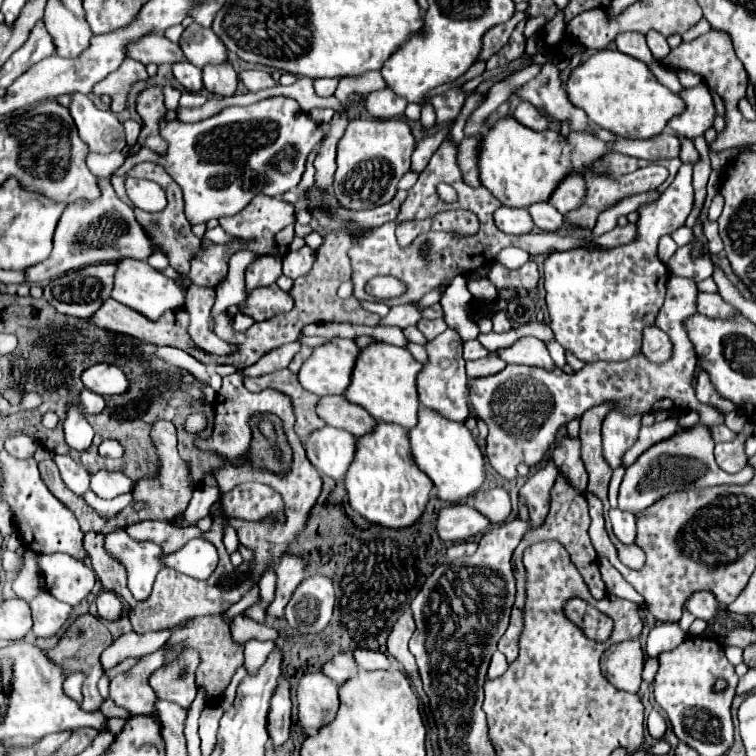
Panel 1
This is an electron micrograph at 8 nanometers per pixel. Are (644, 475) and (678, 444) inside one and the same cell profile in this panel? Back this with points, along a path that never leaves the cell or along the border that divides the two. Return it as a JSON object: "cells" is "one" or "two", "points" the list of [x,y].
{"cells":"one","points":[[657,451]]}

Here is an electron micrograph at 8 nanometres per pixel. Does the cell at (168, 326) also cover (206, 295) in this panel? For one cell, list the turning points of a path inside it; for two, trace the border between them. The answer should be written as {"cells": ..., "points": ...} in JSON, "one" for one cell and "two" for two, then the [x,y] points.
{"cells":"two","points":[[184,306],[190,315],[188,332],[190,333],[191,339],[194,341],[194,344],[198,348],[201,348],[204,352],[207,353]]}

